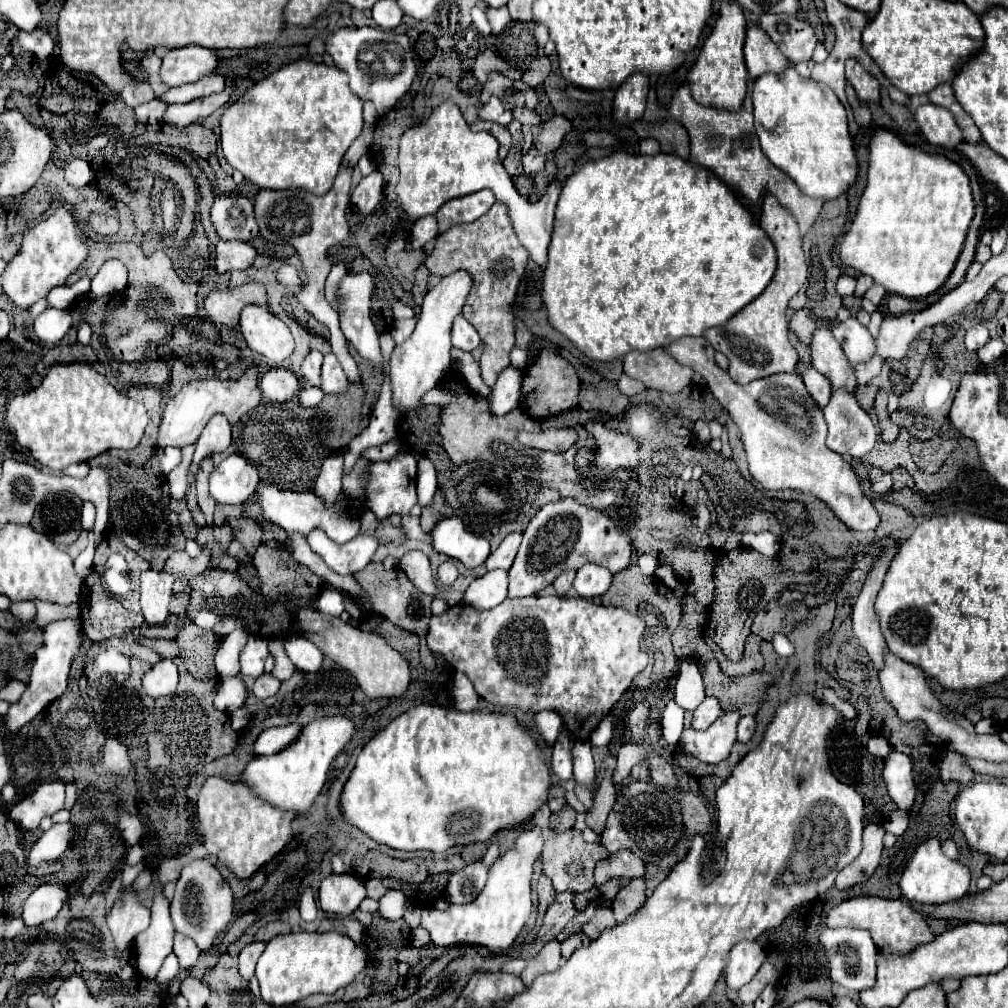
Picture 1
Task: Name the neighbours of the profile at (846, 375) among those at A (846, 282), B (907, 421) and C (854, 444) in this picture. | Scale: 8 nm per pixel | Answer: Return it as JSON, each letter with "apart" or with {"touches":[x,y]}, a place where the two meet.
{"A":"apart","B":"apart","C":{"touches":[844,391]}}

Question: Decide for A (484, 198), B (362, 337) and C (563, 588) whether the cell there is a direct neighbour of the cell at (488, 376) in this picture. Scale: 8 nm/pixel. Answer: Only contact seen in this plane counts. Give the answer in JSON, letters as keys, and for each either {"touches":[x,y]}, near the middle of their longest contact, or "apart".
{"A":{"touches":[470,222]},"B":"apart","C":"apart"}

